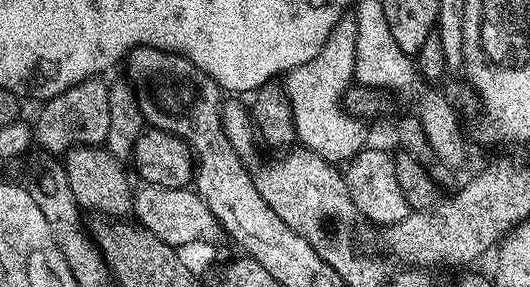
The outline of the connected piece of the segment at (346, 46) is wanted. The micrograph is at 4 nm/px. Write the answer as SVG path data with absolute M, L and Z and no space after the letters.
M340 17L325 47L321 47L321 51L309 59L309 63L291 70L285 77L285 92L291 104L291 118L295 121L298 144L332 163L350 161L368 144L368 126L344 106L344 97L356 80L357 39L358 25L355 17Z

